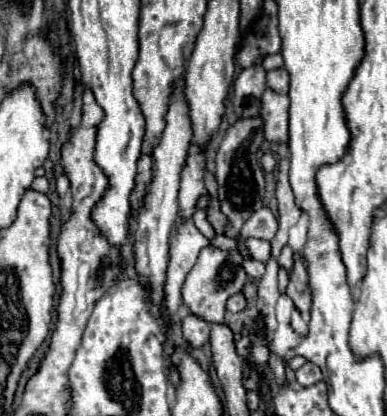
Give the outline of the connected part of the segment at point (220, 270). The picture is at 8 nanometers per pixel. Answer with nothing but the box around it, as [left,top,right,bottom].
[182,246,248,322]

